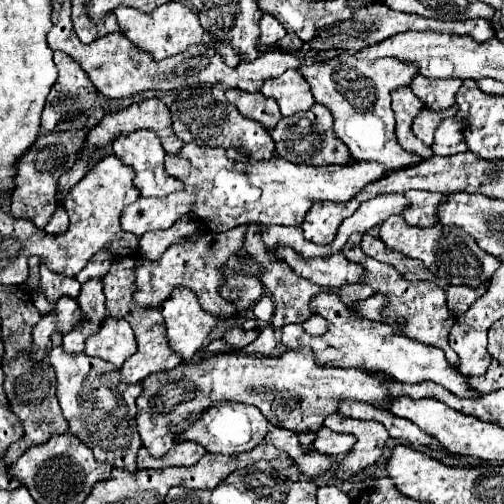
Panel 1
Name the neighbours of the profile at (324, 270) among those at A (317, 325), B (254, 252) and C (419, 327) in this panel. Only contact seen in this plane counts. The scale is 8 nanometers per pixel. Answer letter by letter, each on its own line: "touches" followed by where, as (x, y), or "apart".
A: apart
B: touches (299, 275)
C: touches (354, 262)

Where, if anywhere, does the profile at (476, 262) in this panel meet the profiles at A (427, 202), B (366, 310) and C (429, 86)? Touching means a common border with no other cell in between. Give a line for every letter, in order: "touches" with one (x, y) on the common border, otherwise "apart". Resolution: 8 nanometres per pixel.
A: touches (417, 225)
B: apart
C: apart

